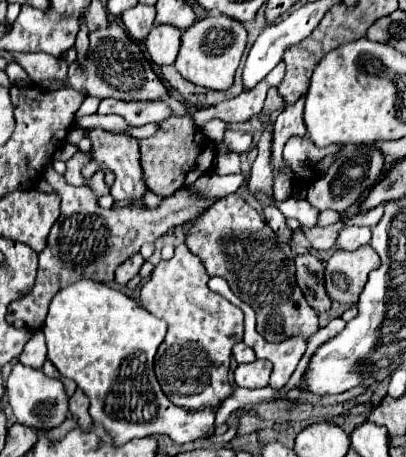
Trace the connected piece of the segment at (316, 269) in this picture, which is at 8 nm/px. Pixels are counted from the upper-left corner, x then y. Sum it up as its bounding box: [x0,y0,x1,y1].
[295,254,331,312]

